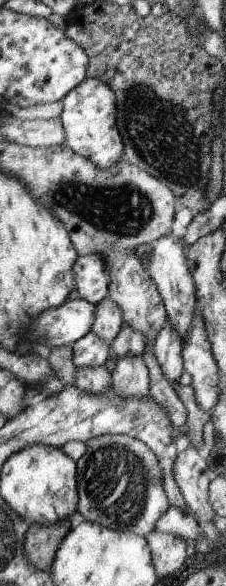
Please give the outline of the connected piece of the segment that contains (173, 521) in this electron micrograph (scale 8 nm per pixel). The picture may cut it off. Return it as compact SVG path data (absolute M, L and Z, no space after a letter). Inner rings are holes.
M169 506L165 513L155 522L153 531L163 532L174 536L184 536L187 542L188 555L195 553L194 545L199 537L196 519L177 506Z

